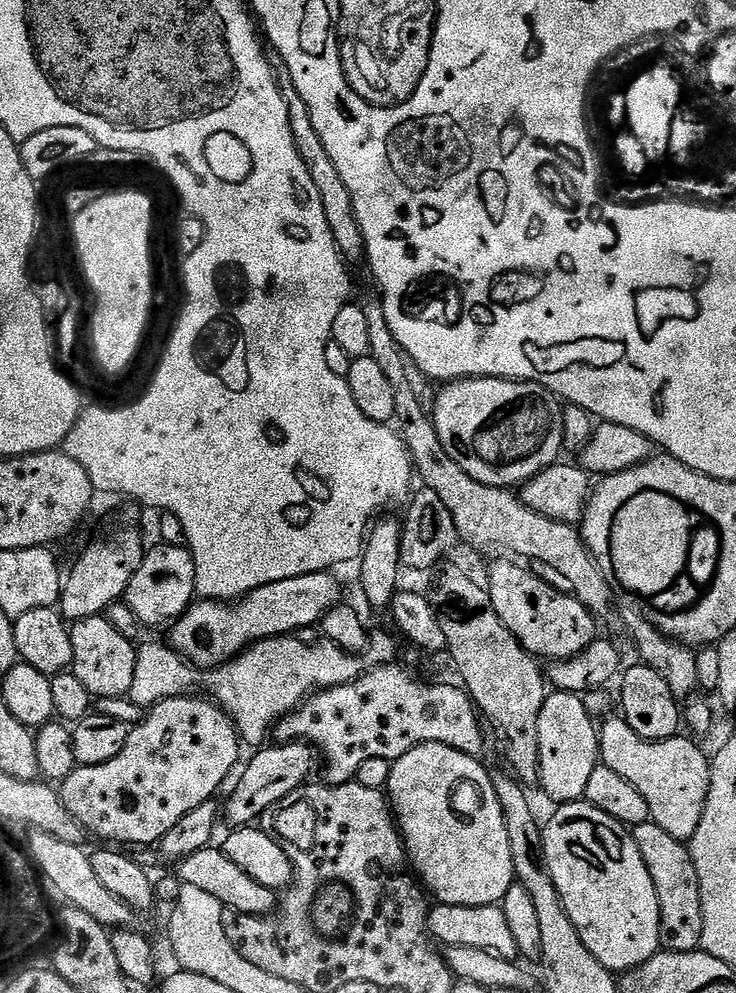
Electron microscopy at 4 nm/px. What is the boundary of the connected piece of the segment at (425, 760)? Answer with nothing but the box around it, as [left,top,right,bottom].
[386,744,516,908]

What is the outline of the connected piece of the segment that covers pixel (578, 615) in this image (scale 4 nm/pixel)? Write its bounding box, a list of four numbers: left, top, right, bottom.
[486,562,597,661]

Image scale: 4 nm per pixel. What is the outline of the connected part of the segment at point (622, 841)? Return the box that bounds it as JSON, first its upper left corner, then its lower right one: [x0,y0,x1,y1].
[543,799,661,974]

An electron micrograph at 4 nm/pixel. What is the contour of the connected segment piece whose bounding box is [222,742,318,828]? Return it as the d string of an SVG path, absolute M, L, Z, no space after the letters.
M280 742L275 745L277 748L268 748L269 746L264 746L255 753L256 756L248 765L245 763L243 765L242 771L239 773L240 781L236 784L236 789L232 792L232 797L228 800L228 805L223 805L222 816L226 821L229 820L229 825L232 828L246 828L255 825L257 821L263 817L265 810L268 808L275 807L276 804L283 804L289 799L288 796L291 794L299 793L300 789L304 787L305 784L309 783L313 779L312 771L316 768L316 760L318 761L318 756L315 751L309 745L303 742Z

